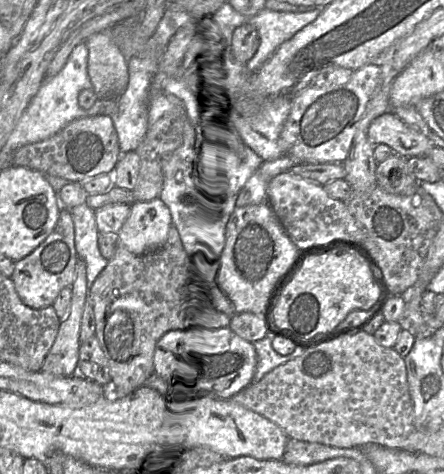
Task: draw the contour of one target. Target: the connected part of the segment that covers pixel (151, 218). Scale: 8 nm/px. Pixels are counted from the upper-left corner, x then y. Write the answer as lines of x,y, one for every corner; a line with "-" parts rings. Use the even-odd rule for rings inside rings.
160,199
135,202
117,234
117,244
133,254
146,254
165,244
172,226
171,212

